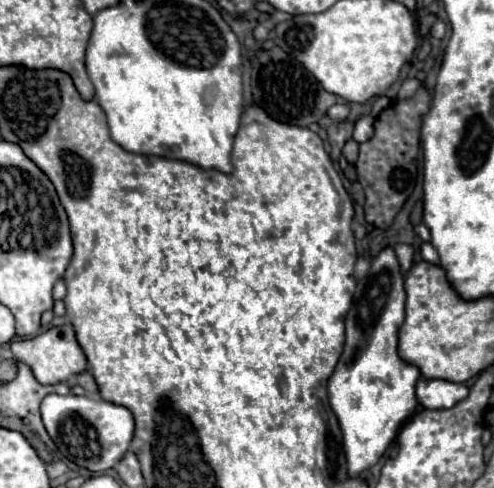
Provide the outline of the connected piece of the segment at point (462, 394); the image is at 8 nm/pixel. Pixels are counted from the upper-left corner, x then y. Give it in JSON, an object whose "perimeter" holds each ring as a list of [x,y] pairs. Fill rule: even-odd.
{"perimeter":[[[420,378],[416,384],[416,400],[424,408],[444,410],[456,406],[460,400],[468,396],[470,388],[466,384],[456,384],[448,380],[426,380]]]}

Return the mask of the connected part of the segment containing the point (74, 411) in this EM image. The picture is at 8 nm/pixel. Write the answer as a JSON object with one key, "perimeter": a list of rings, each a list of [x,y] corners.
{"perimeter":[[[48,394],[42,404],[42,422],[58,446],[58,450],[72,462],[92,472],[104,472],[112,468],[130,448],[134,436],[134,418],[132,414],[118,404],[104,402],[98,398],[76,396],[76,394]]]}

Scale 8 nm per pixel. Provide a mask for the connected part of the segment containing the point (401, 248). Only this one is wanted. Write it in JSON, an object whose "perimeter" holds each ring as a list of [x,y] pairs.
{"perimeter":[[[397,244],[394,246],[394,250],[401,267],[401,272],[406,273],[410,270],[413,264],[413,248],[406,244]]]}

